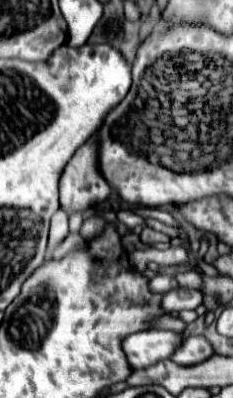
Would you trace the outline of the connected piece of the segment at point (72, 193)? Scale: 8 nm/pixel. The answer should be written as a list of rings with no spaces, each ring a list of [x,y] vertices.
[[[94,137],[68,161],[60,177],[60,207],[68,215],[84,213],[104,203],[112,193],[104,177],[94,169]]]

